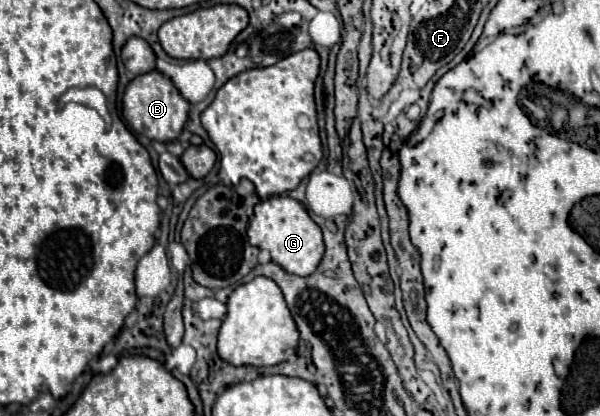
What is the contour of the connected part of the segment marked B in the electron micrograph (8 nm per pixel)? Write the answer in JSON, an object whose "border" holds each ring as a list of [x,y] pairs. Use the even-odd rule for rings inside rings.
{"border":[[[157,69],[147,71],[143,75],[137,75],[133,81],[129,81],[125,93],[123,93],[123,117],[129,123],[129,127],[135,133],[147,135],[155,141],[175,141],[187,121],[189,103],[179,95],[177,87]]]}

